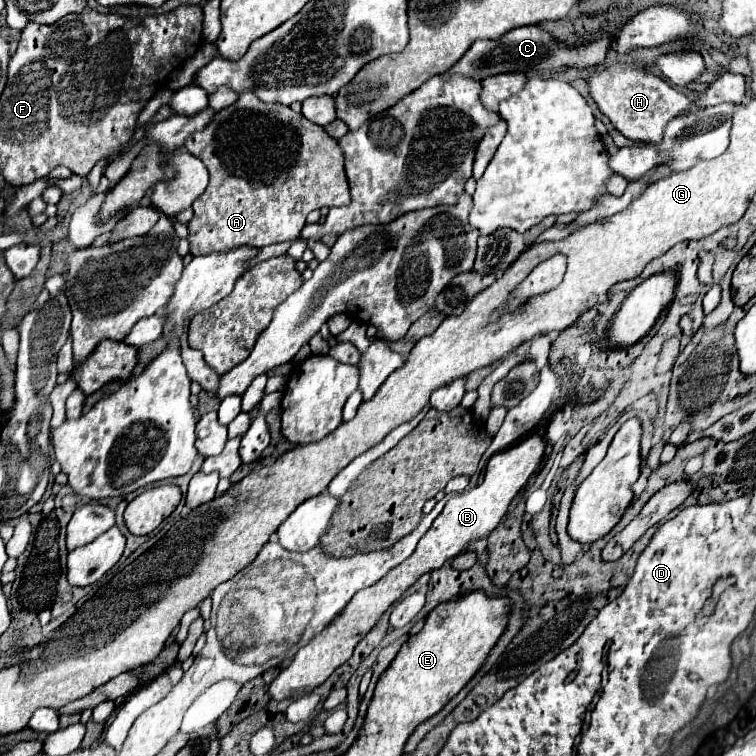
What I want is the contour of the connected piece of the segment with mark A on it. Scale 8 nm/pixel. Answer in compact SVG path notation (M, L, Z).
M251 91L241 93L233 105L215 113L205 129L185 141L185 149L199 157L209 171L209 185L205 193L195 199L195 215L187 225L191 233L191 255L219 253L245 243L261 249L265 245L293 241L299 237L305 217L313 209L347 205L351 201L337 139L331 139L323 127L307 121L301 113L279 103L263 103Z

